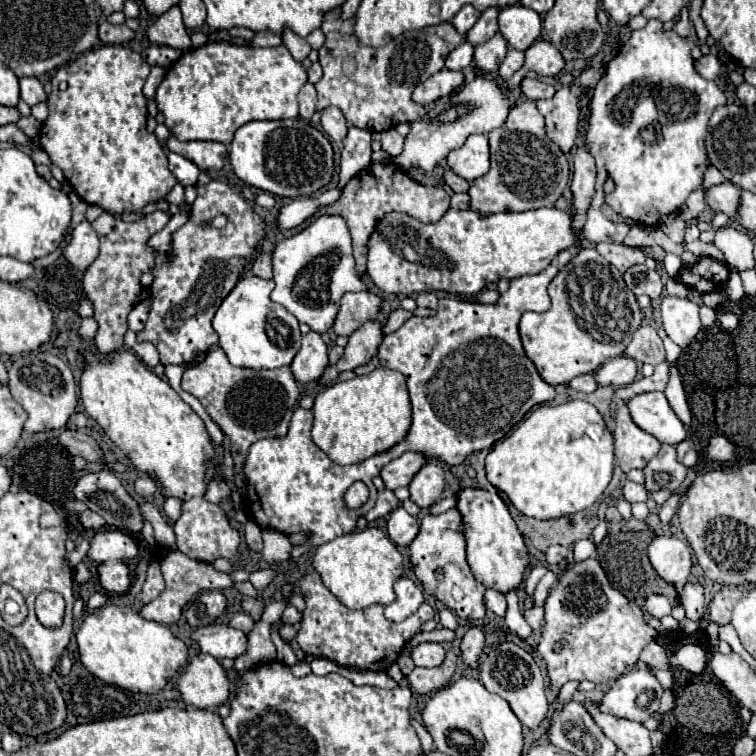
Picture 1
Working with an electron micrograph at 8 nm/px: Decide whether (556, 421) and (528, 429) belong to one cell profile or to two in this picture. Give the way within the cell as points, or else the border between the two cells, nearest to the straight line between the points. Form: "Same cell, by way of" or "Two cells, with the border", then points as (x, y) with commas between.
Same cell, by way of (542, 429)

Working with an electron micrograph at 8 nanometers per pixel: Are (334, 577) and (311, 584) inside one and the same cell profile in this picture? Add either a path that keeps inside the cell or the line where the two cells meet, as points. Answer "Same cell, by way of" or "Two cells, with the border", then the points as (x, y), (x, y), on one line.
Two cells, with the border (312, 570), (320, 574), (322, 583), (348, 609), (365, 609), (375, 604), (383, 606)

